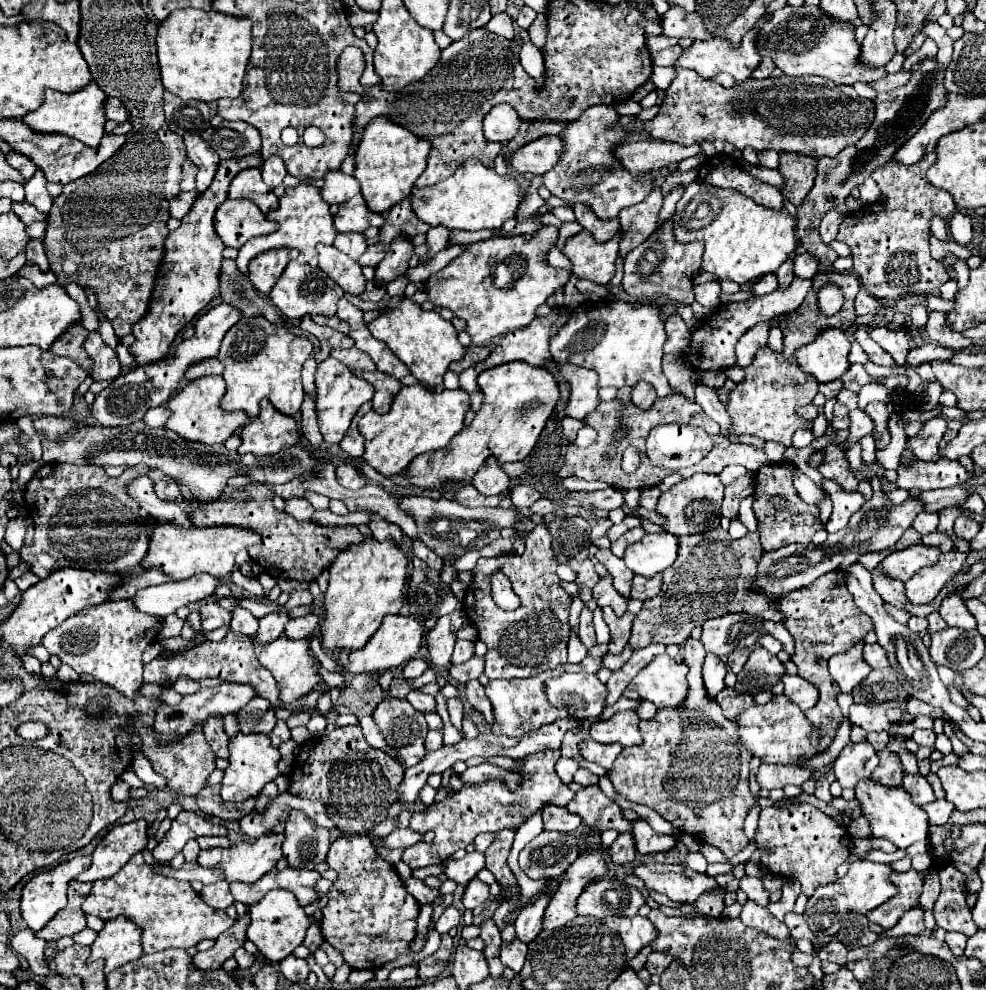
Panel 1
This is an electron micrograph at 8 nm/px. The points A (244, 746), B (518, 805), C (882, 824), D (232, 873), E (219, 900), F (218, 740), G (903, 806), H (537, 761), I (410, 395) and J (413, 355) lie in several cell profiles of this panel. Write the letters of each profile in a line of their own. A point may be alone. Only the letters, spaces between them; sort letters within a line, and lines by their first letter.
A
B H
C G
D
E
F
I
J

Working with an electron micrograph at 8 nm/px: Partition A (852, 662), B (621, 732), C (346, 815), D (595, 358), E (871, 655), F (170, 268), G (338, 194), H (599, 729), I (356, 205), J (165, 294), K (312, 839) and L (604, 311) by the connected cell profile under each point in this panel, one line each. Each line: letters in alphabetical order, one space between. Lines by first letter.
A
B H
C
D L
E
F J
G
I
K

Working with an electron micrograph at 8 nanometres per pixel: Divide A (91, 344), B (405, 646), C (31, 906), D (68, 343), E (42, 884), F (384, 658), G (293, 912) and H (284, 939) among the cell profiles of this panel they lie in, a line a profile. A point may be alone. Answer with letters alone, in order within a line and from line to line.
A
B F
C E
D
G H

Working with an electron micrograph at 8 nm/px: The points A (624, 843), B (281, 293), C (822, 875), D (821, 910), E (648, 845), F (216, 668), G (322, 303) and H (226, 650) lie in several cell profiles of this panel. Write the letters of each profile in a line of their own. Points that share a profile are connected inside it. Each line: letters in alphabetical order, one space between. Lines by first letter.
A
B G
C
D
E
F H

